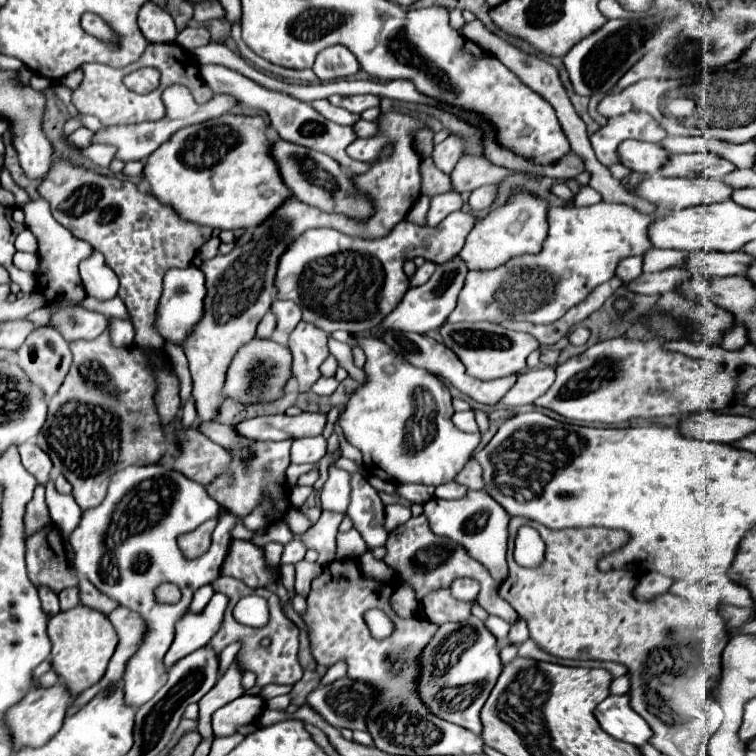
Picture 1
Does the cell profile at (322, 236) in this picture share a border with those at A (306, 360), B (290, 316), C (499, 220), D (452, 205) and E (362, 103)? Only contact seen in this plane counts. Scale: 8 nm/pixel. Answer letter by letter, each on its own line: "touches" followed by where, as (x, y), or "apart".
A: touches (316, 326)
B: touches (295, 304)
C: touches (465, 238)
D: touches (443, 219)
E: apart

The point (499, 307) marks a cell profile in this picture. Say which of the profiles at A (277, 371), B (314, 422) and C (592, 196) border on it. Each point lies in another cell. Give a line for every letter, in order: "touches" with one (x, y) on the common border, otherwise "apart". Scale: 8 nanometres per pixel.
A: apart
B: apart
C: touches (588, 204)

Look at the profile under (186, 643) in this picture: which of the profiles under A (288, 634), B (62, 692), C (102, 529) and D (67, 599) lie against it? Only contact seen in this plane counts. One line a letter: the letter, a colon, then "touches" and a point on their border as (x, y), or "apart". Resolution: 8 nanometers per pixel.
A: touches (223, 617)
B: apart
C: touches (173, 640)
D: apart

